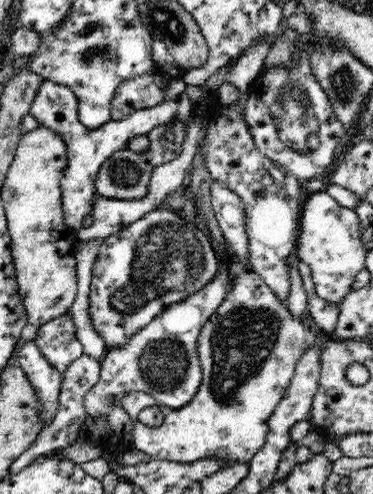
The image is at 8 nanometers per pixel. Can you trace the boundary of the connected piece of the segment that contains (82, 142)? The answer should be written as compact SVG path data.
M44 80L37 89L36 97L31 103L29 114L36 119L42 127L57 133L66 144L67 163L61 179L60 189L62 196L62 209L64 222L70 228L78 229L83 219L91 213L93 201L97 194L94 180L100 166L116 151L128 149L127 141L133 137L147 136L155 127L172 121L176 116L178 101L166 101L156 107L139 109L120 121L111 119L108 123L90 129L80 123L78 117L78 98L66 85Z

